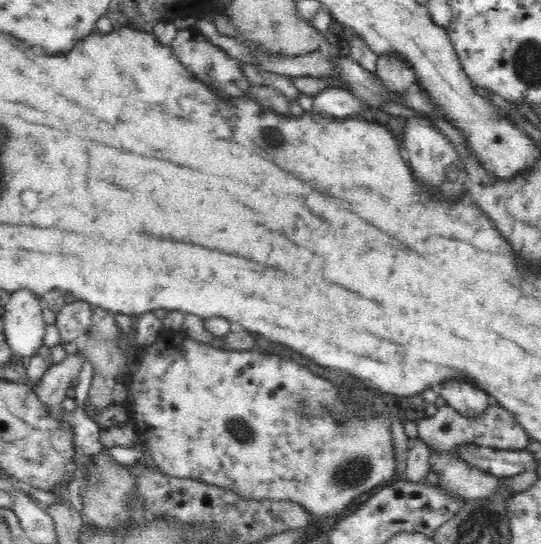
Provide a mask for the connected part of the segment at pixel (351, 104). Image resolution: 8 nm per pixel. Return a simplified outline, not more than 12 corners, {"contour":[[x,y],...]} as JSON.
{"contour":[[345,88],[313,94],[319,113],[345,118],[367,107]]}

